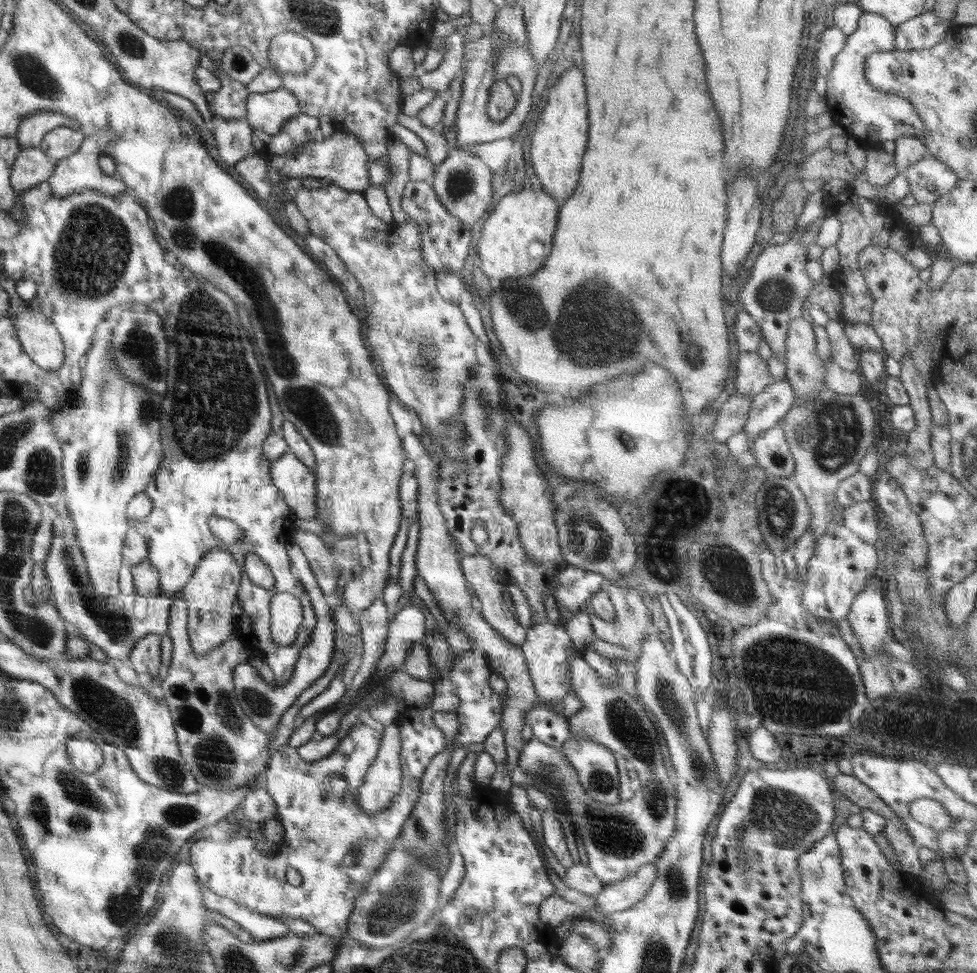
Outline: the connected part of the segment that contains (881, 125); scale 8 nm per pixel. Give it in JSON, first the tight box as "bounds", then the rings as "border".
{"bounds":[825,13,924,150],"border":[[[864,13],[857,29],[847,35],[846,44],[834,59],[827,76],[825,103],[833,122],[855,138],[857,143],[868,150],[882,148],[886,140],[896,141],[906,136],[921,136],[924,128],[912,103],[901,96],[876,90],[864,78],[864,65],[868,55],[874,52],[888,52],[895,49],[895,28],[878,14]]]}

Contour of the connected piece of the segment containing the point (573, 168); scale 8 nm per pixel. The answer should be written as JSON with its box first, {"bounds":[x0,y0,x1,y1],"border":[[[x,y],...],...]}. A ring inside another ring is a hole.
{"bounds":[531,66,590,204],"border":[[[576,66],[565,70],[554,88],[550,88],[552,92],[534,128],[531,157],[536,176],[539,178],[537,185],[560,204],[576,190],[580,180],[584,152],[586,152],[590,124],[588,124],[584,88],[586,88],[584,74]]]}

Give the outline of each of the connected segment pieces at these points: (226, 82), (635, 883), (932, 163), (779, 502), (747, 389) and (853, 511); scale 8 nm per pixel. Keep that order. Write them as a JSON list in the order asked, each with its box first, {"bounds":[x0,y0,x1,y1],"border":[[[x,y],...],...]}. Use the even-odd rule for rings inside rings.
[{"bounds":[204,71,250,119],"border":[[[224,71],[216,75],[221,80],[221,87],[204,92],[210,110],[224,119],[245,119],[247,98],[250,94],[247,87],[230,78]]]},{"bounds":[595,863,656,914],"border":[[[654,863],[644,864],[635,875],[613,884],[606,884],[595,896],[596,909],[600,913],[610,914],[632,908],[644,898],[656,877]]]},{"bounds":[901,156,959,206],"border":[[[930,156],[901,173],[907,178],[916,202],[931,206],[941,196],[948,194],[959,181],[959,176],[950,167]]]},{"bounds":[755,476,811,559],"border":[[[792,476],[767,477],[755,494],[758,506],[758,528],[762,534],[762,547],[771,550],[778,559],[782,559],[786,550],[794,548],[798,539],[809,528],[811,519],[808,502],[802,491],[796,486]]]},{"bounds":[735,350,772,398],"border":[[[759,350],[740,353],[740,359],[736,366],[735,394],[742,394],[754,398],[764,388],[772,384],[770,382],[770,374],[766,370],[767,362],[760,357],[758,352]]]},{"bounds":[842,500,881,545],"border":[[[874,500],[855,502],[842,511],[843,525],[855,532],[864,542],[873,545],[878,538],[881,515]]]}]

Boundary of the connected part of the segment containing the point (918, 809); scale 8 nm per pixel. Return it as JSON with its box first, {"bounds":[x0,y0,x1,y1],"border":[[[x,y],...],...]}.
{"bounds":[909,798,953,832],"border":[[[919,798],[910,803],[909,813],[914,820],[925,824],[928,828],[936,832],[950,830],[953,820],[948,811],[933,798]]]}

